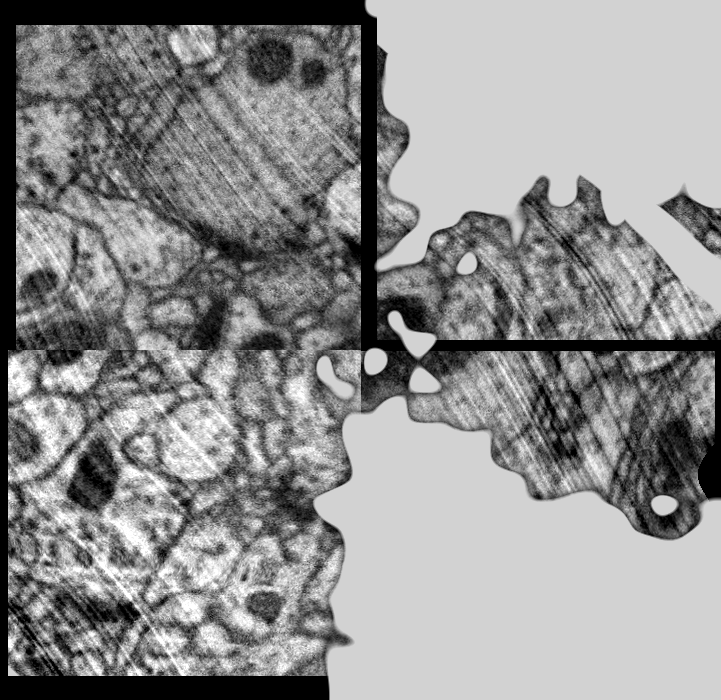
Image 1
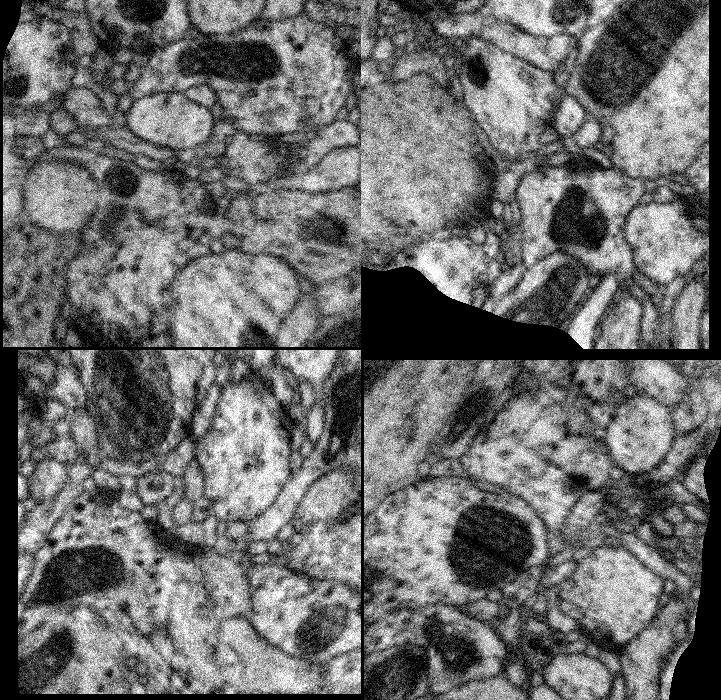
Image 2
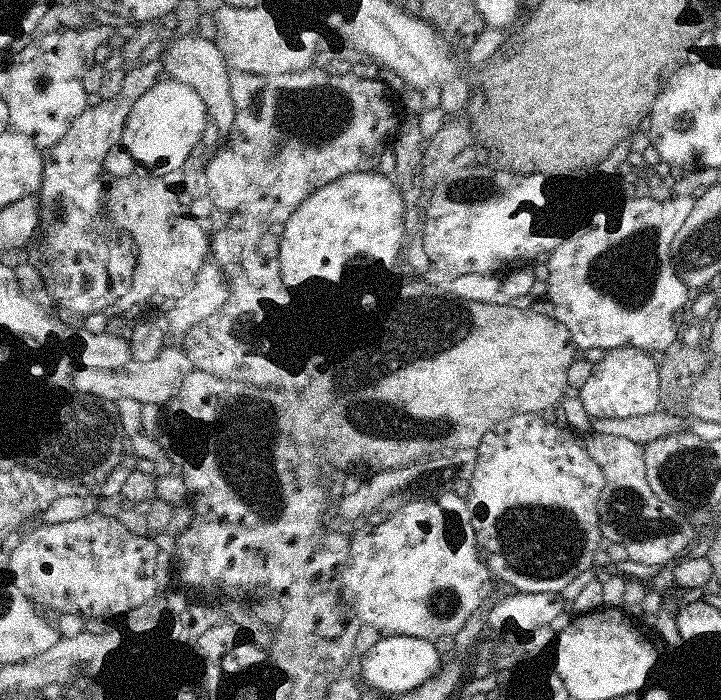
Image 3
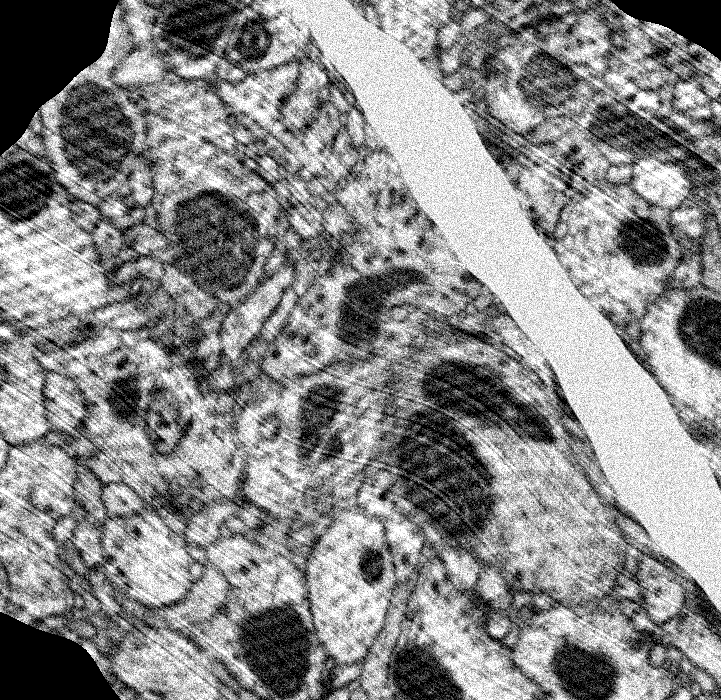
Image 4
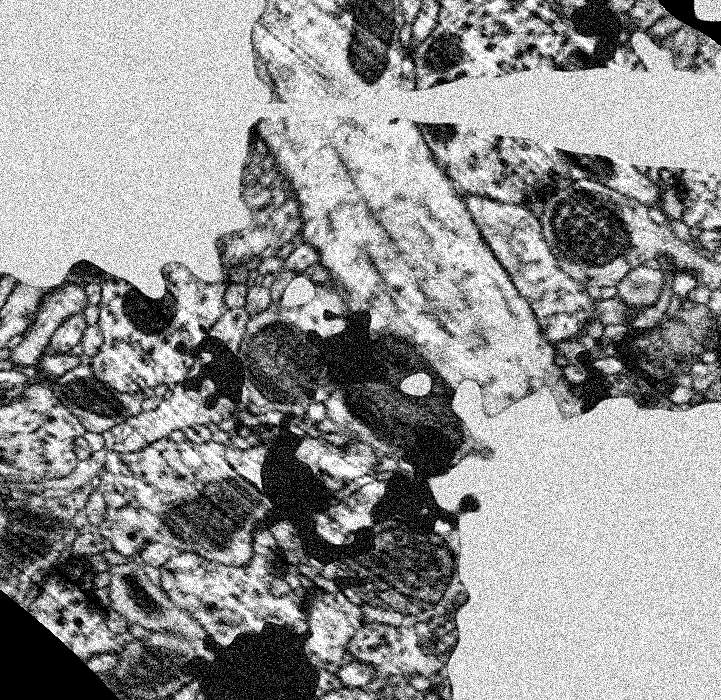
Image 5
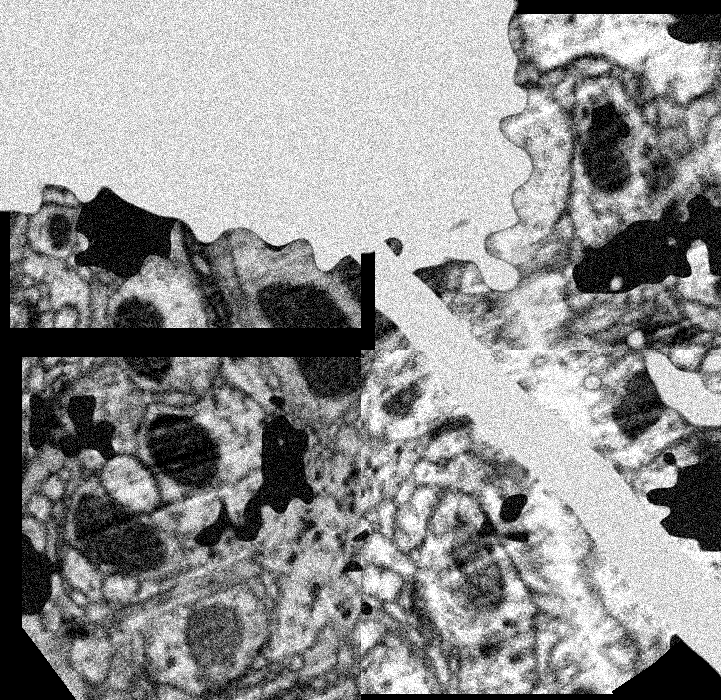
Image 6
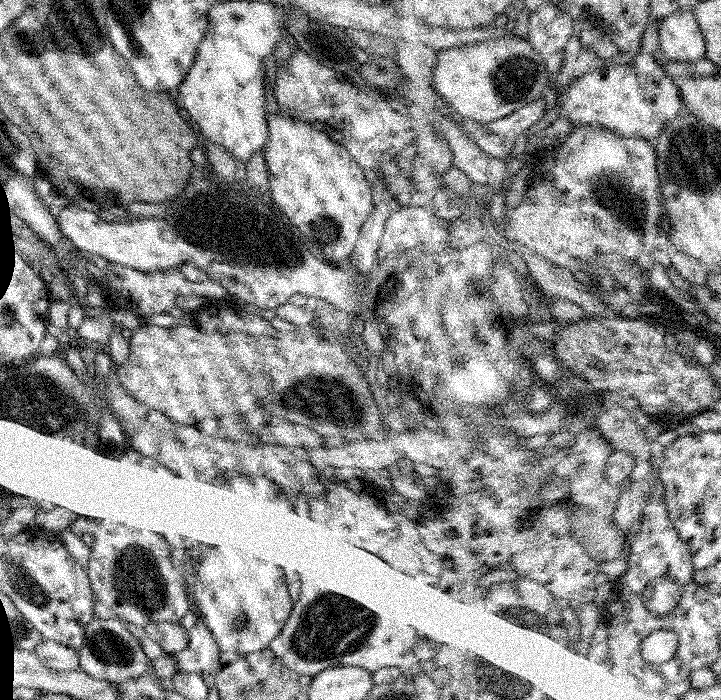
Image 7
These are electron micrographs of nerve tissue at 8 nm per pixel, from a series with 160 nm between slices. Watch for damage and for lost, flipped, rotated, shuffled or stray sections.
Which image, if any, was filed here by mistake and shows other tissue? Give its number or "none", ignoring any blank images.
5

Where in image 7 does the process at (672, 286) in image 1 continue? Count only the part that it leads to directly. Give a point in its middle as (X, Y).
(333, 692)

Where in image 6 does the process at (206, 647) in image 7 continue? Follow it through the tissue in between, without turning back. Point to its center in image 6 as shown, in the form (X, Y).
(67, 288)

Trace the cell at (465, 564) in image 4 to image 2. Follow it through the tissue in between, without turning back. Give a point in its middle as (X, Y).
(569, 118)

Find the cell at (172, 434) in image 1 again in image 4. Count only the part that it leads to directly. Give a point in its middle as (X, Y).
(145, 559)

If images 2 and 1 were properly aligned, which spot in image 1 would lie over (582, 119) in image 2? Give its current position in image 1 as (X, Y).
(147, 329)

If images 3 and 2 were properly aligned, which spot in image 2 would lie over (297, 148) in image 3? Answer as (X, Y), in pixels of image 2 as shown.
(143, 237)

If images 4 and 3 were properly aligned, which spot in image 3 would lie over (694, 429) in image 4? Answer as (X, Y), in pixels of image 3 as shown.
(537, 448)

